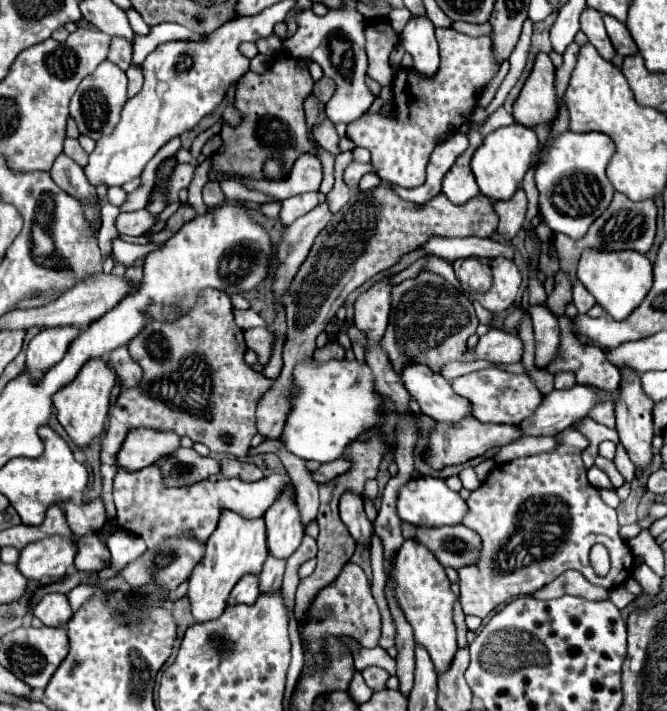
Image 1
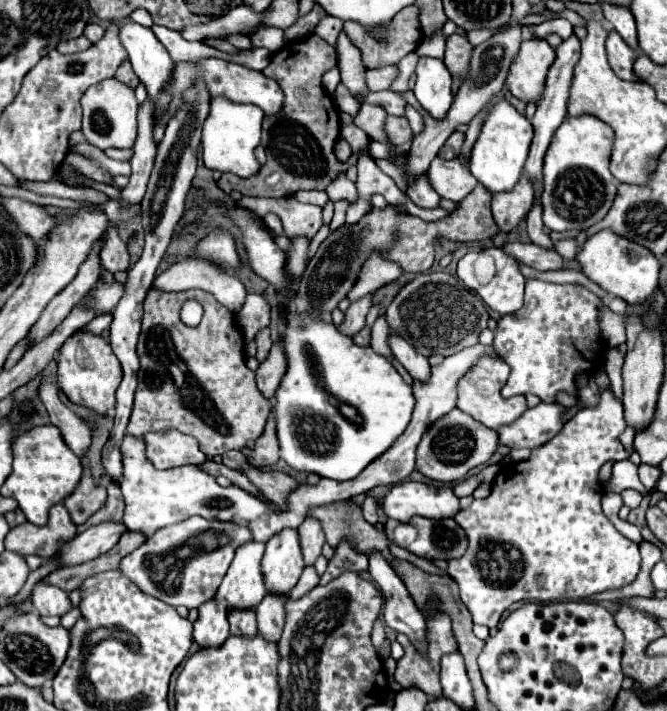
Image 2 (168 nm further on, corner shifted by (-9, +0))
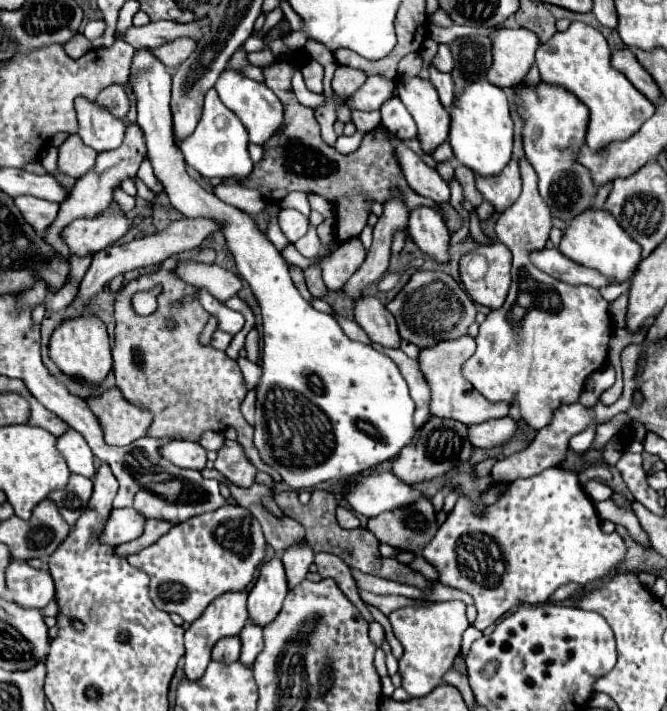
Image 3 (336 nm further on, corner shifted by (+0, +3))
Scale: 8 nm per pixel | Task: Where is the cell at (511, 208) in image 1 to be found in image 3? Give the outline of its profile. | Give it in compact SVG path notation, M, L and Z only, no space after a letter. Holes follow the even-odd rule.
M511 159L505 169L495 177L483 177L477 175L475 179L477 189L483 193L487 201L495 205L495 209L501 213L509 209L521 195L521 173L519 173L519 161Z

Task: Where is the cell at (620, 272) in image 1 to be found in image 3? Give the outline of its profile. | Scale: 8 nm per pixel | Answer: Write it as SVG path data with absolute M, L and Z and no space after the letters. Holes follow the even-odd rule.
M589 207L581 215L573 217L573 221L563 231L559 251L567 255L567 259L573 259L575 263L593 267L603 275L617 279L617 283L629 279L635 273L637 263L641 263L641 247L623 231L623 227L609 211L595 209L595 207Z

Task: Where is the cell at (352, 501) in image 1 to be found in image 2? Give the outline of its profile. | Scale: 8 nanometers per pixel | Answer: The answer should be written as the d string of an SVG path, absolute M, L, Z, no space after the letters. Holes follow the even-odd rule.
M372 550L368 558L368 572L372 580L380 586L384 594L384 622L410 638L412 646L426 654L428 638L426 638L426 622L410 598L404 582L398 574L394 574L392 566L386 562L380 550Z

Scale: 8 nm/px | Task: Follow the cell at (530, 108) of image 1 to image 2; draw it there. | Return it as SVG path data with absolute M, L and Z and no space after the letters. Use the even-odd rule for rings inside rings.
M540 38L524 40L518 52L518 58L510 66L510 74L506 80L508 90L524 104L530 104L530 102L538 104L542 100L546 74L554 58L556 54L546 40L540 40Z

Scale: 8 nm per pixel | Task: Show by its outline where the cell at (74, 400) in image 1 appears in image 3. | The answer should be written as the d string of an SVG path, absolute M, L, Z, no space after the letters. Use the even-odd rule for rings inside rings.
M81 315L81 317L61 321L51 335L49 355L65 375L79 377L89 383L101 383L113 367L107 327L95 315Z

